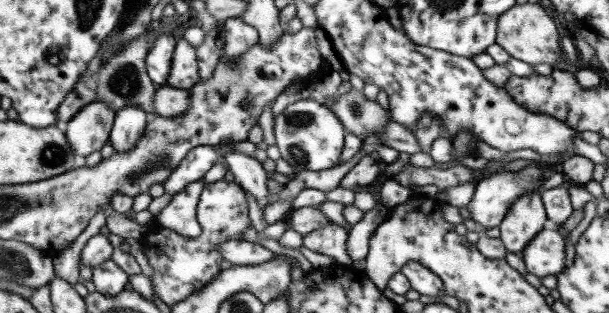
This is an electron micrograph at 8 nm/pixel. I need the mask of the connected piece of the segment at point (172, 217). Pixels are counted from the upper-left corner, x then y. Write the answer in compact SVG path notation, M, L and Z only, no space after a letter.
M197 180L189 184L183 192L179 192L173 198L173 202L159 216L155 216L157 226L169 228L187 238L197 238L201 234L201 228L195 220L195 210L199 204L201 190L203 190L203 180Z

